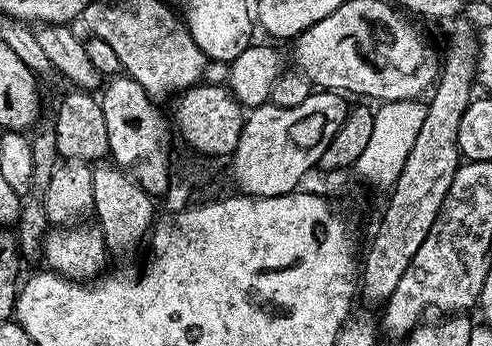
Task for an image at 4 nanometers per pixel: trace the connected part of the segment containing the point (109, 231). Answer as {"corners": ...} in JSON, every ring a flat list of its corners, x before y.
{"corners":[[113,163,95,164,93,171,93,216,101,228,102,236,106,239,107,250,134,249,141,241,143,244,147,240,156,220,156,214,154,214,155,198,151,194,144,192,123,169,119,169]]}

